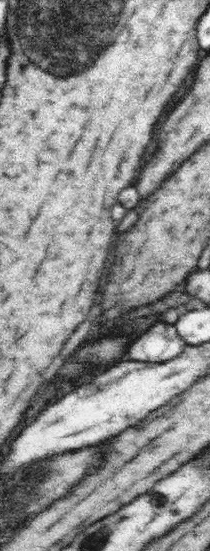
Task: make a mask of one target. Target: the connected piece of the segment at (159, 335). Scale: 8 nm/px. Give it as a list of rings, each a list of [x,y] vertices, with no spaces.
[[[157,321],[139,337],[135,337],[127,360],[165,362],[178,356],[187,343],[179,336],[174,325]]]

